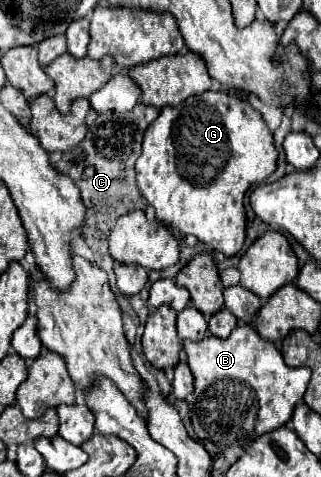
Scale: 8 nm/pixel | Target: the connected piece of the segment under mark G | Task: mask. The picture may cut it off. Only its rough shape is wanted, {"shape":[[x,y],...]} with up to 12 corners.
{"shape":[[244,96],[160,116],[136,160],[156,220],[224,256],[276,170]]}

